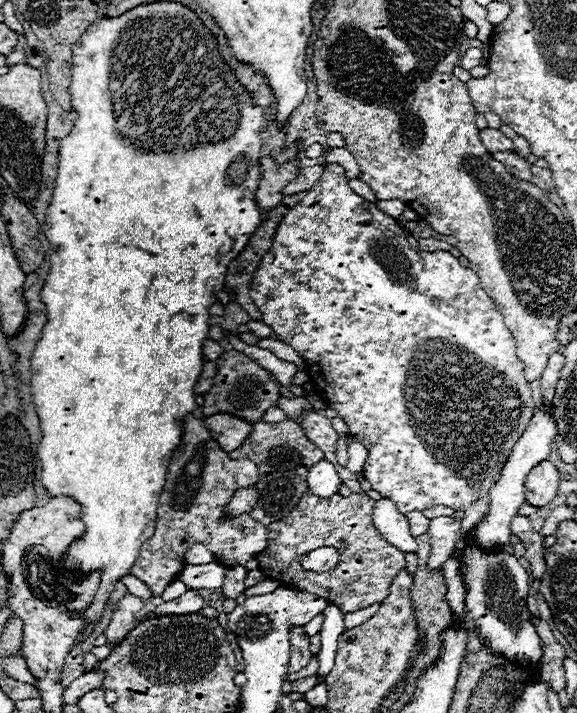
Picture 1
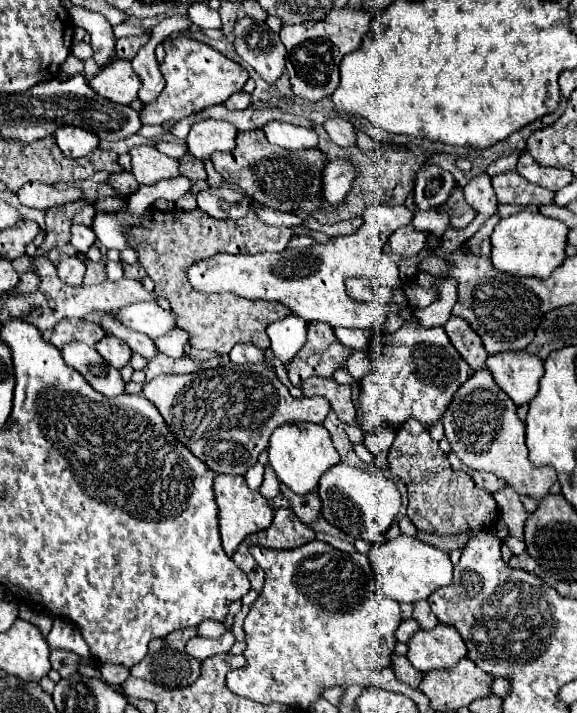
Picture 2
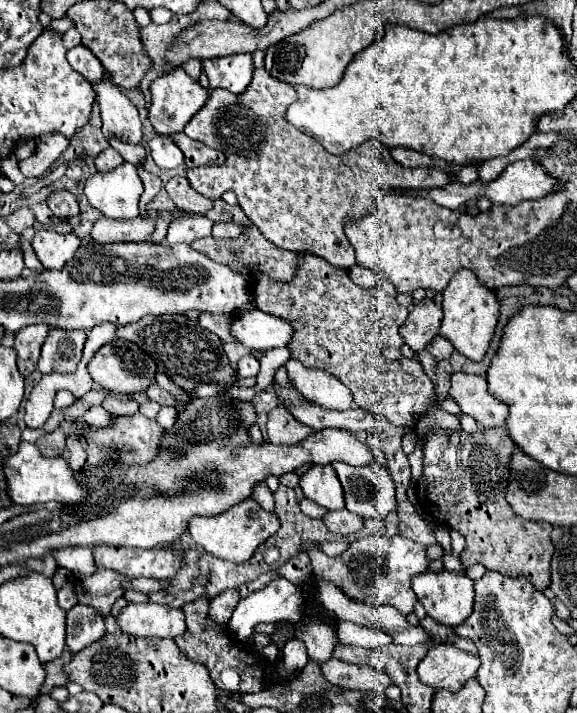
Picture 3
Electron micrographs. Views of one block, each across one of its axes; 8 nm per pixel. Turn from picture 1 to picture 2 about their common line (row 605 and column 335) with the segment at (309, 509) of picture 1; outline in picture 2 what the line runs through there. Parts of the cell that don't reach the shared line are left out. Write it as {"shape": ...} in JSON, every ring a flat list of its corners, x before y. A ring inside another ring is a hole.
{"shape":[[310,322,306,344,300,352,286,364,288,378,294,386,302,386,304,380,312,376,334,378,334,372,346,368,348,358,352,356,352,348,344,346,336,336,330,324]]}

